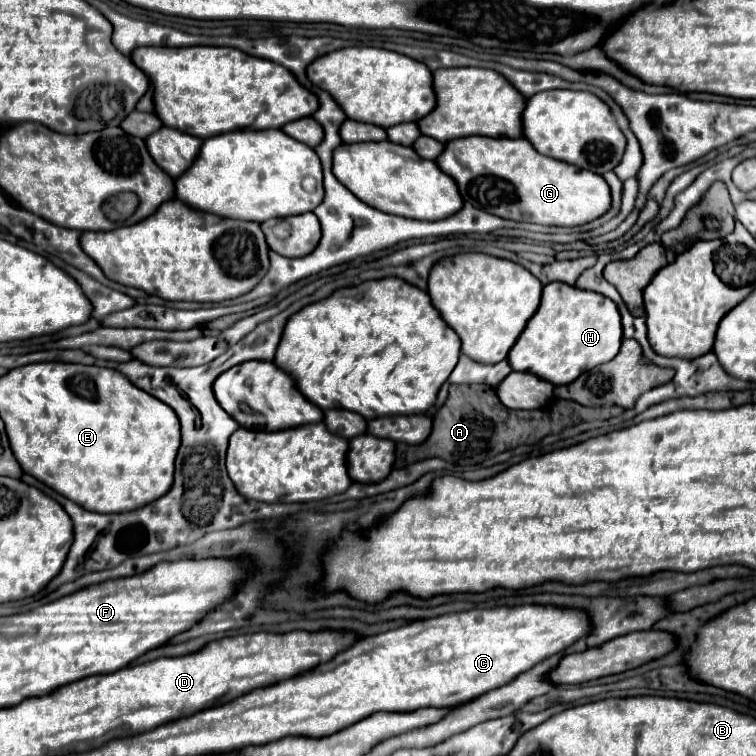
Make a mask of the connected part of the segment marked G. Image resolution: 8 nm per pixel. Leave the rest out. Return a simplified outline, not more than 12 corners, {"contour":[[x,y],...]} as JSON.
{"contour":[[466,136],[436,158],[464,202],[580,226],[606,180],[526,138]]}

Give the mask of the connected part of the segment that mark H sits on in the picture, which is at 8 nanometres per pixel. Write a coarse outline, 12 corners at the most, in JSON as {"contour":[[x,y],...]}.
{"contour":[[564,282],[542,302],[508,362],[568,384],[610,362],[620,312]]}

